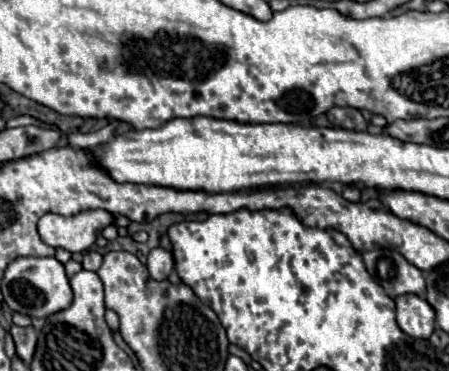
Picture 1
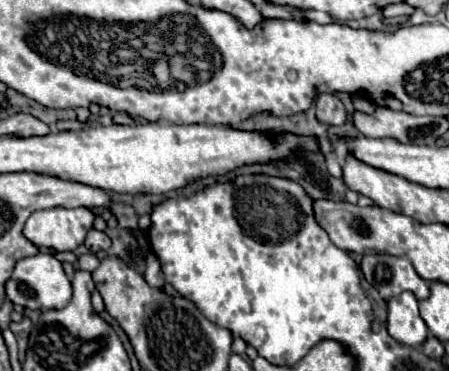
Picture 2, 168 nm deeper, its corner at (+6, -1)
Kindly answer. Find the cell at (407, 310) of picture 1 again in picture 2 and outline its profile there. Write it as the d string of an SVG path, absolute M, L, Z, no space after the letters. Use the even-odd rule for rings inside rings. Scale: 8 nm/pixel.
M410 291L388 301L388 333L402 345L422 347L428 337L428 327L418 313L418 301Z

